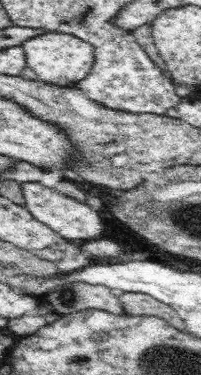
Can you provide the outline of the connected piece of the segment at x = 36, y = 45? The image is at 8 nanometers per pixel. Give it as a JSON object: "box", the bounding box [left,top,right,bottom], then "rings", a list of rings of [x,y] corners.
{"box":[21,33,95,87],"rings":[[[42,33],[26,40],[21,46],[26,55],[26,66],[35,72],[36,78],[58,87],[76,87],[90,74],[95,58],[95,48],[90,43],[66,33]]]}

